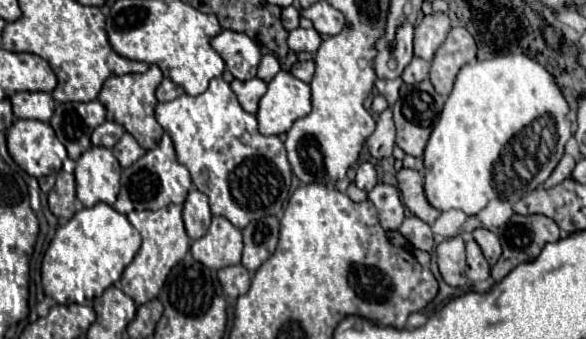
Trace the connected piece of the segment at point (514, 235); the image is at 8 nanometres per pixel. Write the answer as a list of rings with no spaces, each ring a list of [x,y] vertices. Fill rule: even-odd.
[[[541,214],[511,216],[511,220],[503,228],[499,228],[503,254],[499,262],[491,268],[491,278],[495,282],[501,282],[515,266],[523,262],[533,262],[547,242],[559,238],[561,238],[559,226],[555,224],[555,220],[547,216]]]

